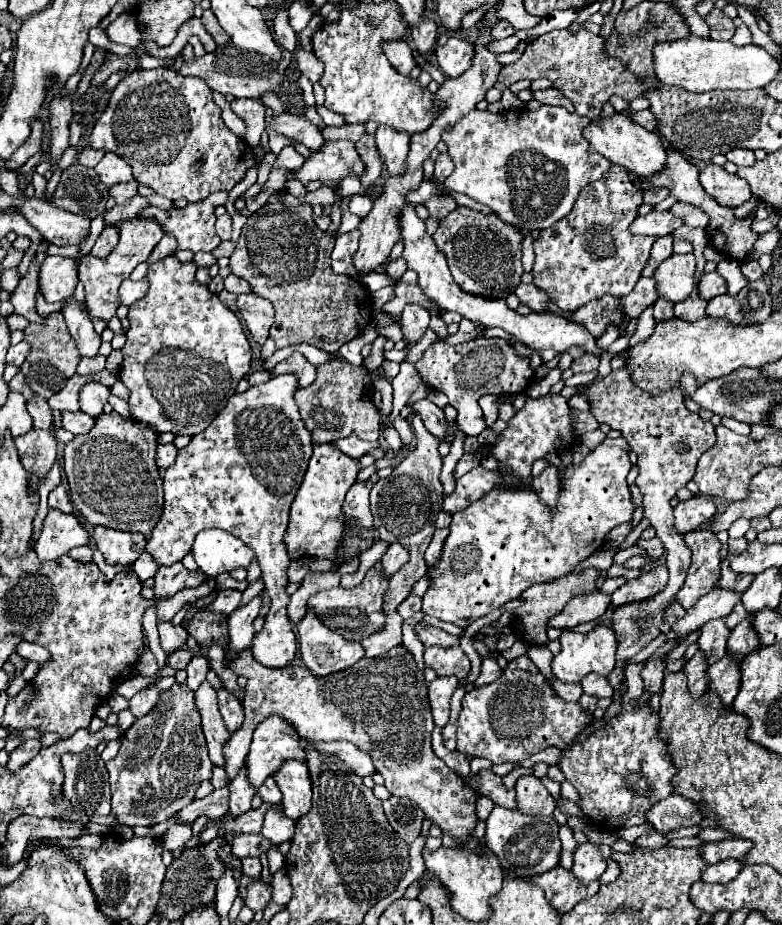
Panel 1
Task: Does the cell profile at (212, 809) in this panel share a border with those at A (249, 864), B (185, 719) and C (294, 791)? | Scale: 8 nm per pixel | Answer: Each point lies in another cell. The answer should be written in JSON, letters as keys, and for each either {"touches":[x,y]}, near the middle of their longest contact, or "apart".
{"A":"apart","B":{"touches":[186,806]},"C":"apart"}

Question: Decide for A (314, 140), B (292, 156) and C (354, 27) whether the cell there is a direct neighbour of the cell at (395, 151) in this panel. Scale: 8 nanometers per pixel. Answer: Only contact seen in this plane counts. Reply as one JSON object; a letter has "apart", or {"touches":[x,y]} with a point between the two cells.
{"A":"apart","B":"apart","C":{"touches":[394,129]}}

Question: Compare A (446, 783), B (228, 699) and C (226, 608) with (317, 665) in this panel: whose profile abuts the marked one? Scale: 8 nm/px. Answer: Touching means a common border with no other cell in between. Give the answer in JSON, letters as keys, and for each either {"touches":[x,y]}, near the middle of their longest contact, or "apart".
{"A":{"touches":[334,672]},"B":"apart","C":"apart"}

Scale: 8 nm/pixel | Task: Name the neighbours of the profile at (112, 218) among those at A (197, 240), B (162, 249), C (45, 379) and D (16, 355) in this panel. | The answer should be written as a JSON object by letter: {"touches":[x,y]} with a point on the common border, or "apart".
{"A":{"touches":[141,209]},"B":"apart","C":"apart","D":"apart"}

